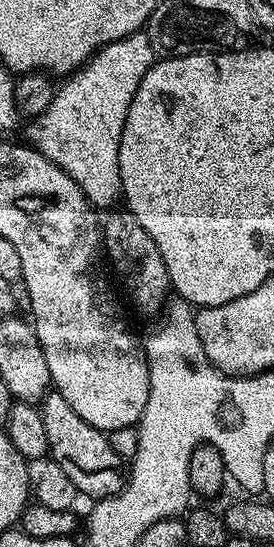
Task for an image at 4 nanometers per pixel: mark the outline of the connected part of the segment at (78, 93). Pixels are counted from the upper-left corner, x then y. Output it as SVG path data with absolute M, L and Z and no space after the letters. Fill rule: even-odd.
M143 30L106 44L82 68L70 73L62 81L53 102L49 102L49 110L45 110L28 123L31 125L27 128L26 139L30 147L39 149L42 156L49 158L61 170L65 170L65 174L69 174L69 178L77 182L87 201L96 209L104 210L103 208L109 207L115 199L120 199L123 187L119 173L119 139L125 130L125 118L129 114L133 94L137 94L141 78L145 78L145 74L156 60L153 46Z

